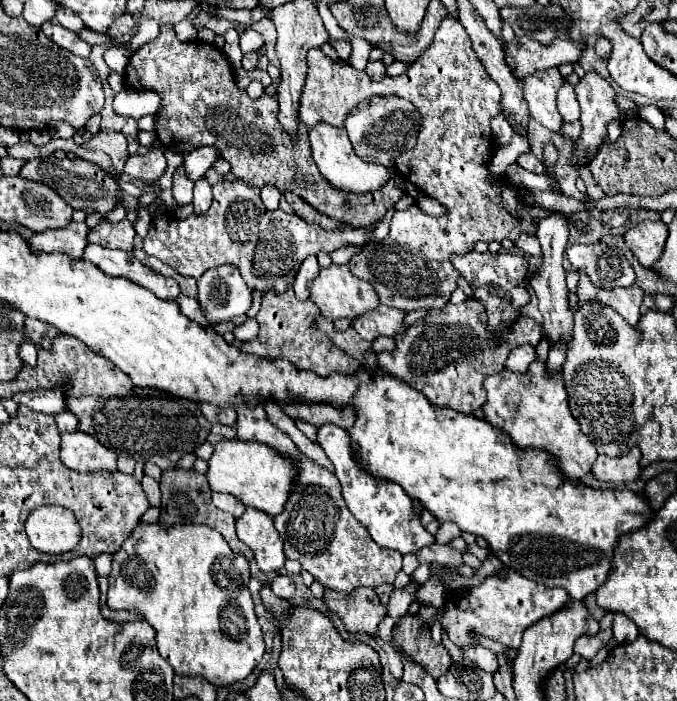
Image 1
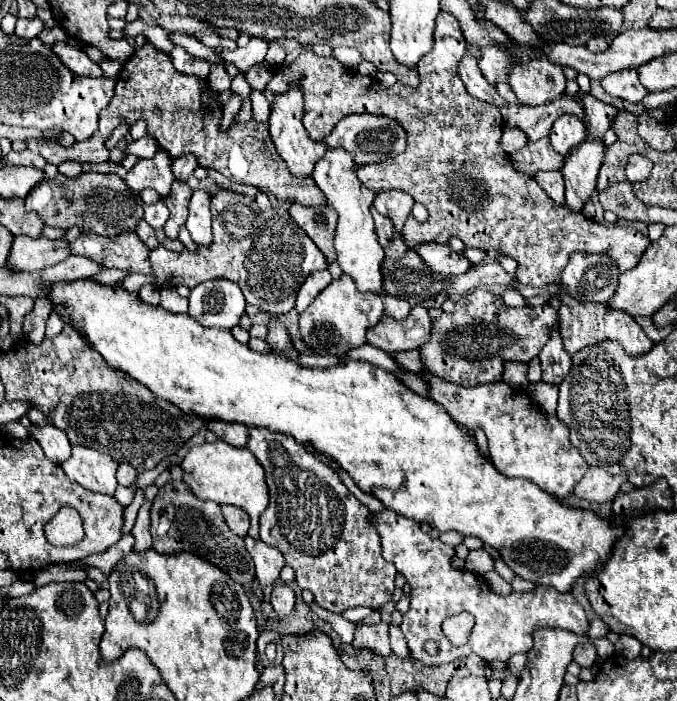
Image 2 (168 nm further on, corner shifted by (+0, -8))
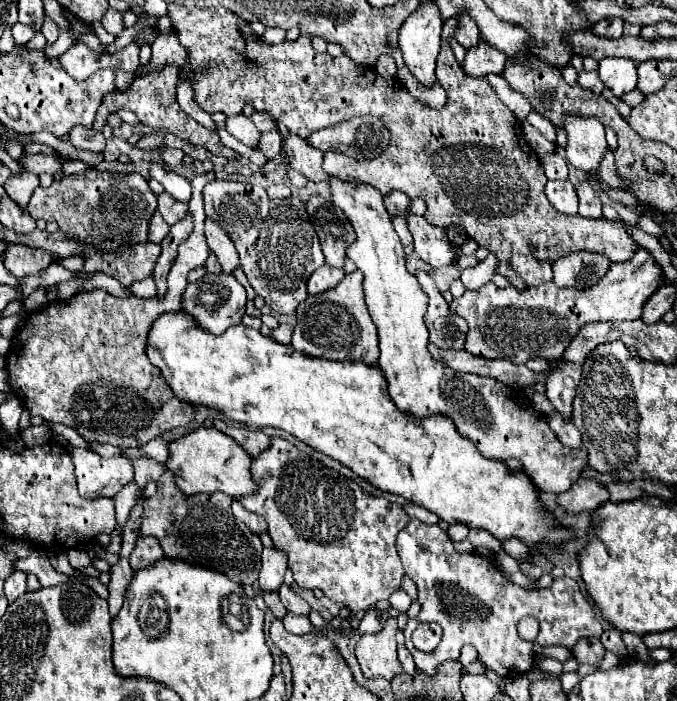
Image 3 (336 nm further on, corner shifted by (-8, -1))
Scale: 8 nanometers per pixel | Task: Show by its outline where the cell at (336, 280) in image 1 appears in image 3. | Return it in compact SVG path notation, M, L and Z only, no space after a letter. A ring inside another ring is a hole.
M354 271L346 275L334 289L320 295L310 295L300 307L298 325L294 327L292 347L310 357L322 357L332 361L362 361L376 365L378 361L378 335L376 325L368 313L362 293L362 273Z

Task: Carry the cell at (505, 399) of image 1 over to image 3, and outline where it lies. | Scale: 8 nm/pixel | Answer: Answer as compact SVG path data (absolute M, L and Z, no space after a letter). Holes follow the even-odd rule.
M330 177L328 179L330 191L332 191L332 201L338 205L348 221L352 223L356 231L356 241L346 249L346 257L356 263L356 267L364 275L364 295L366 295L366 305L368 311L378 327L378 337L380 337L380 359L378 365L386 375L388 381L388 391L396 407L400 407L406 413L412 413L416 417L426 417L432 413L442 413L454 419L458 431L468 437L476 449L488 457L488 459L518 459L526 475L540 487L540 491L550 491L550 493L564 493L576 481L584 467L588 465L588 451L586 447L582 449L570 449L558 441L558 437L552 433L552 429L546 425L546 419L534 411L532 403L524 397L520 389L514 387L504 387L504 383L480 375L470 375L470 373L458 373L452 371L450 367L444 367L442 363L436 363L430 353L428 353L429 333L424 327L424 311L426 311L426 301L428 297L424 295L418 279L408 273L406 269L406 255L402 251L400 239L390 223L390 215L384 207L382 195L366 183L346 183L340 177Z

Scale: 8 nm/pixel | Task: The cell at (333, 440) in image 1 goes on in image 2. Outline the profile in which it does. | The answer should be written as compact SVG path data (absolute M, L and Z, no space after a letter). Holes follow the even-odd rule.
M386 510L372 516L372 526L382 538L382 556L396 566L398 574L402 574L412 588L410 610L404 614L400 630L408 642L410 656L420 664L448 664L458 658L460 648L464 648L462 656L474 652L484 662L506 664L512 654L528 652L532 648L532 634L540 628L562 628L574 634L588 634L588 618L570 592L558 592L552 590L552 586L538 586L532 592L512 592L510 596L498 596L494 590L490 590L482 576L476 576L468 570L456 570L452 566L452 548L422 532L418 522L404 518L394 510ZM460 612L470 612L476 618L476 624L470 634L470 642L464 646L454 646L442 634L442 622L448 616ZM426 640L438 642L440 650L436 656L424 652Z

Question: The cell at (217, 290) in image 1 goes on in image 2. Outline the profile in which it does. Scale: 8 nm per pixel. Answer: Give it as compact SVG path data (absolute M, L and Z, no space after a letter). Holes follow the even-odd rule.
M208 280L192 288L188 314L202 326L234 328L244 314L246 300L238 284L230 280Z

